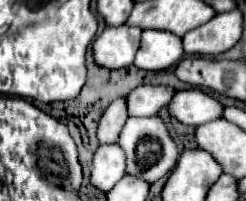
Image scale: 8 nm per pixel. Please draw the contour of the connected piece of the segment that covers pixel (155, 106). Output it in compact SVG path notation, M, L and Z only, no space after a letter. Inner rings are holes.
M140 85L128 95L128 113L132 117L158 115L162 107L168 107L174 93L178 91L170 85Z

